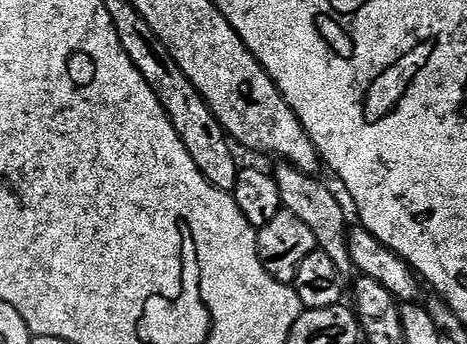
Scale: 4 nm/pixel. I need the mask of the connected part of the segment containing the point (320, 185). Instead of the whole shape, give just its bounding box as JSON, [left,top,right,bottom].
[272,163,351,271]

